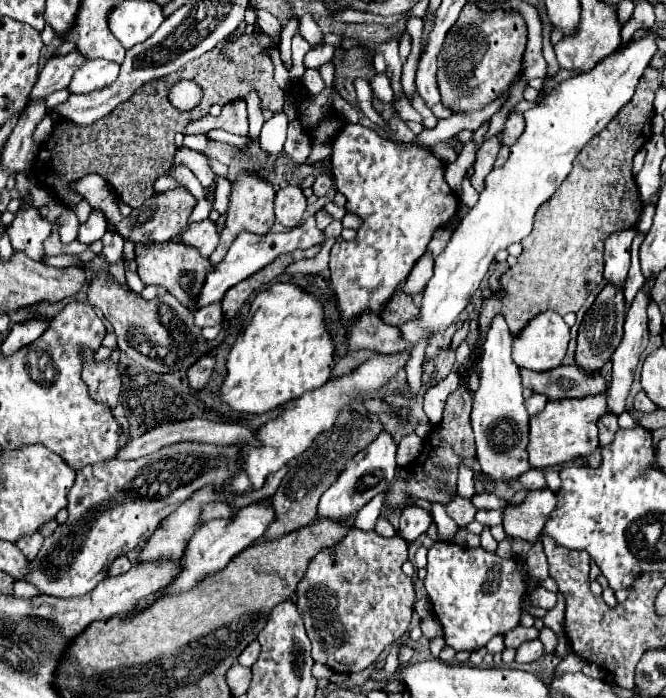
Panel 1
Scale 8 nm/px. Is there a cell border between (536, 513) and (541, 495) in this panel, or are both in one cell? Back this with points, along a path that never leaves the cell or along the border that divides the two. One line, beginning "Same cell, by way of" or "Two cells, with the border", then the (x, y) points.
Same cell, by way of (534, 504)

